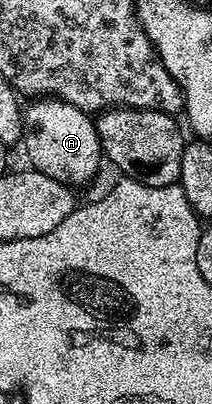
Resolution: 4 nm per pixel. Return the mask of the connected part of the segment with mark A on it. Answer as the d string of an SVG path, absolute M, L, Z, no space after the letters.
M34 98L25 105L22 121L26 156L30 159L29 167L33 169L33 171L48 174L48 178L56 178L62 184L79 186L78 184L88 183L94 176L94 168L98 168L101 164L104 164L102 143L96 134L91 113L81 112L79 108L63 100Z

